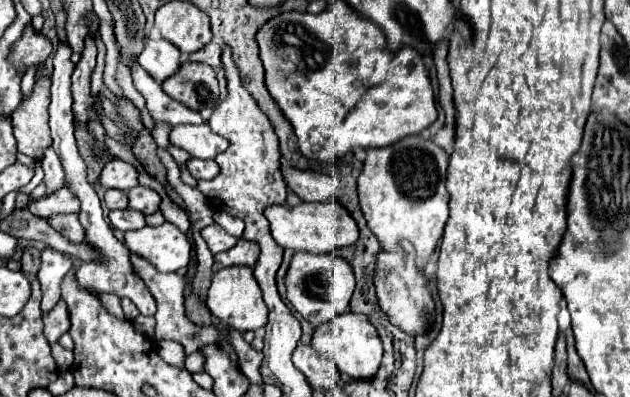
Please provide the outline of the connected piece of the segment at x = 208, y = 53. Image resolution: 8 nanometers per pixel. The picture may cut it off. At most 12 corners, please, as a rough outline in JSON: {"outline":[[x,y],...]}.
{"outline":[[218,40],[192,52],[188,60],[204,62],[216,70],[222,66]]}

